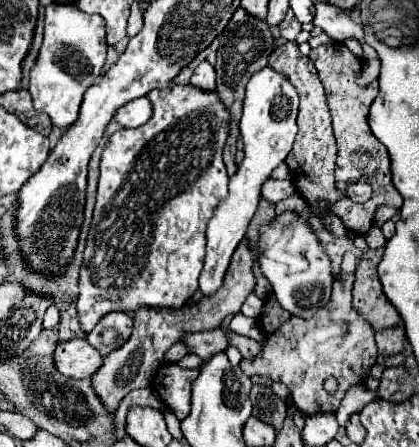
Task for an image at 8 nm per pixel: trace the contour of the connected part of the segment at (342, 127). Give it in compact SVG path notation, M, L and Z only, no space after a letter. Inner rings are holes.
M326 43L320 45L318 49L312 49L308 53L308 59L314 63L318 77L326 89L326 99L328 99L328 109L332 115L332 125L334 125L334 135L336 135L336 143L338 143L338 161L336 161L336 189L344 189L348 183L354 181L366 181L372 185L374 195L368 203L356 205L352 203L332 203L330 209L332 211L340 211L340 219L344 221L346 229L356 231L358 235L368 233L368 229L372 227L372 219L374 219L374 211L380 205L390 205L400 209L402 207L402 197L396 191L396 187L392 185L392 175L390 175L390 157L386 147L372 135L370 127L368 127L368 109L370 103L374 101L376 93L378 93L378 85L376 81L368 87L358 87L356 85L356 77L362 71L362 61L358 57L354 57L348 47L344 43Z

